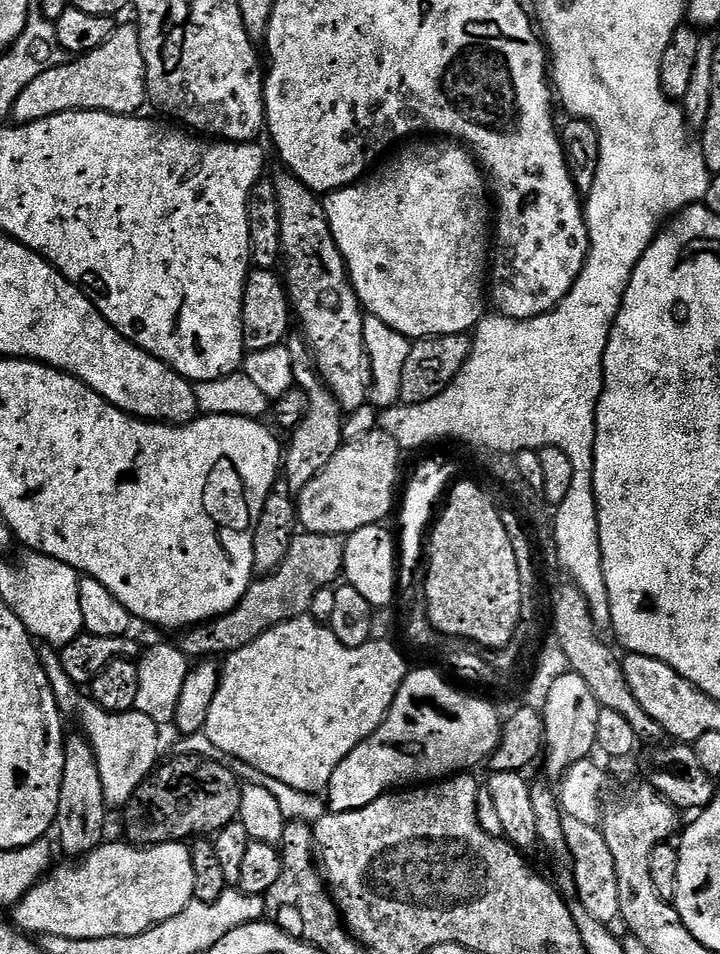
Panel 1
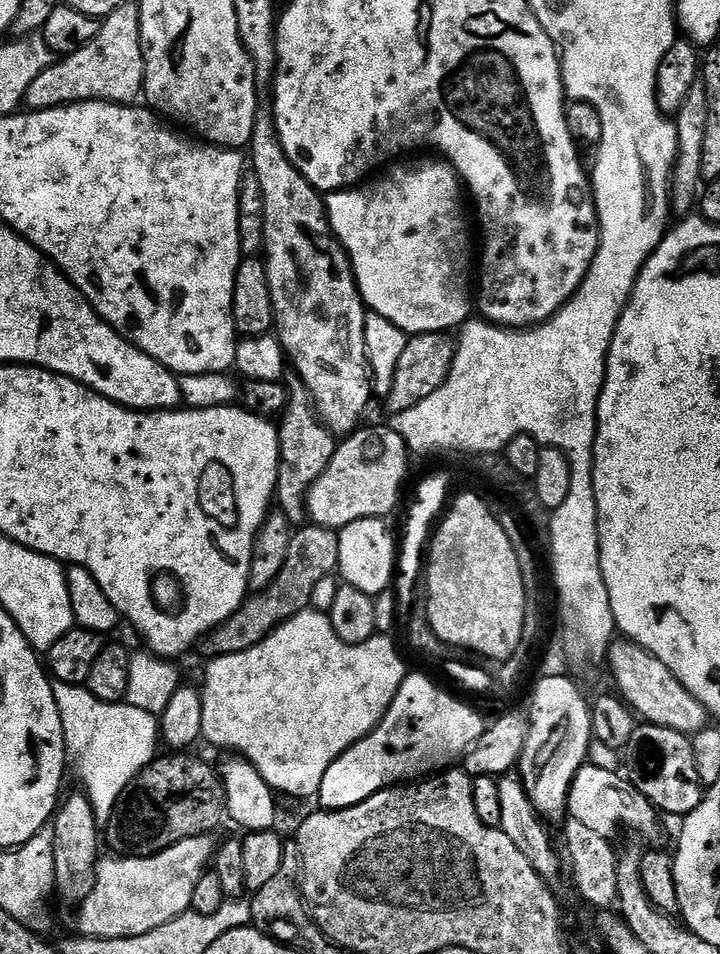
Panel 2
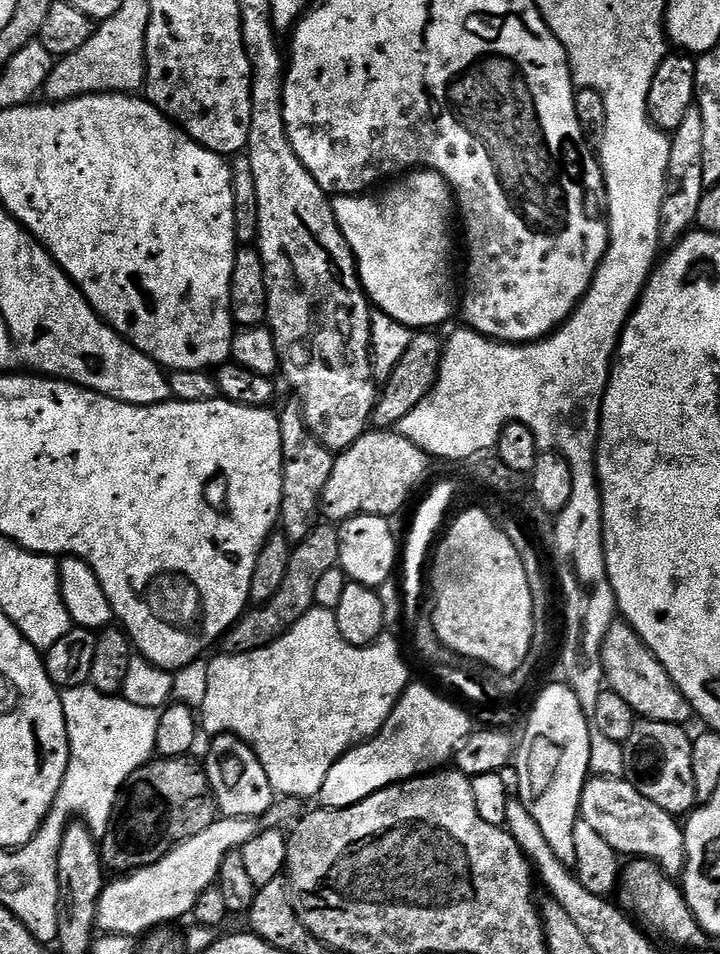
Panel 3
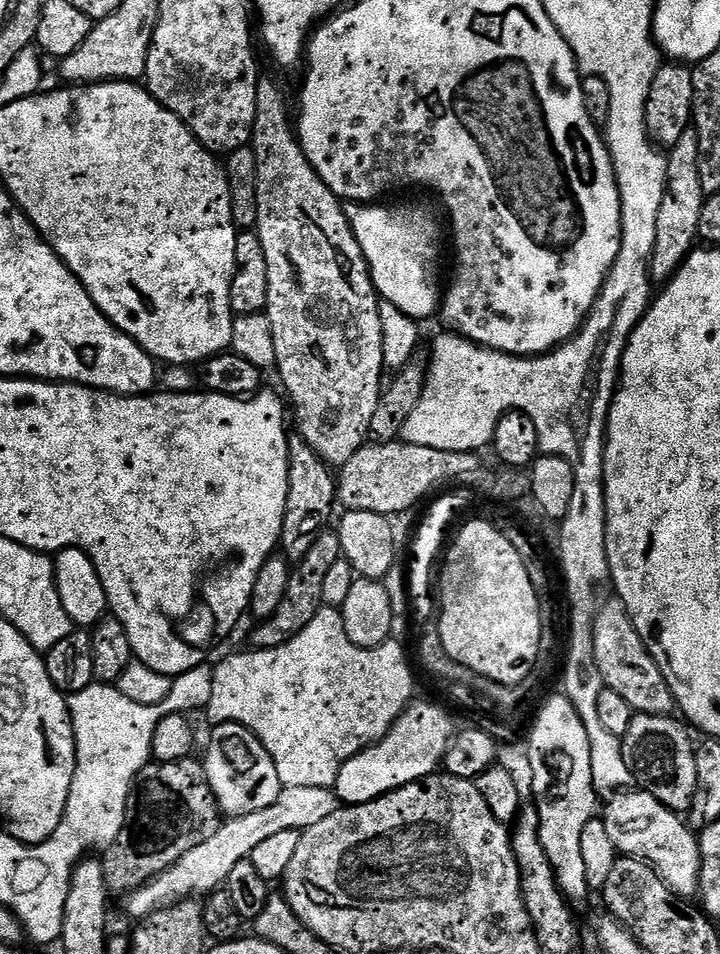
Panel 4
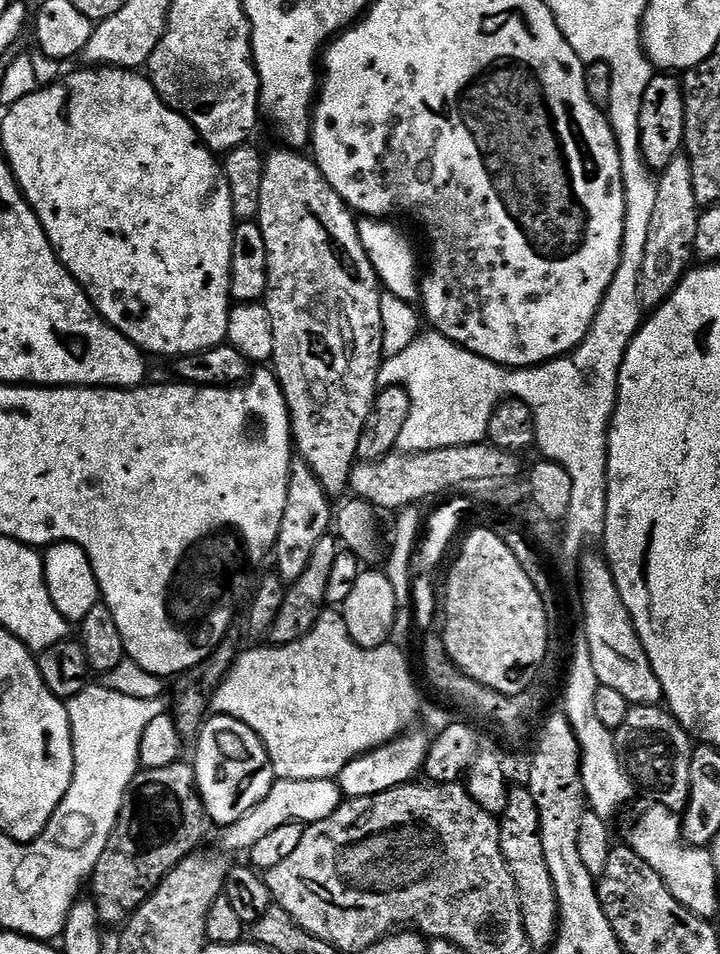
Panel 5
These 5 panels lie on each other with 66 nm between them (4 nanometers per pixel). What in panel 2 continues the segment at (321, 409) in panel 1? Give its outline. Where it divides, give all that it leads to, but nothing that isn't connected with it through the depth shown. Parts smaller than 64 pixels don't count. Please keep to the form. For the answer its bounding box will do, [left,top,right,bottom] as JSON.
[274,370,338,526]

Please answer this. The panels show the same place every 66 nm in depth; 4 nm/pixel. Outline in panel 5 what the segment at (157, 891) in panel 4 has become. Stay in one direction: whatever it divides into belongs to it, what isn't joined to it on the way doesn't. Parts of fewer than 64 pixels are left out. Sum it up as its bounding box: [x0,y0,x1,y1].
[223,778,342,853]

